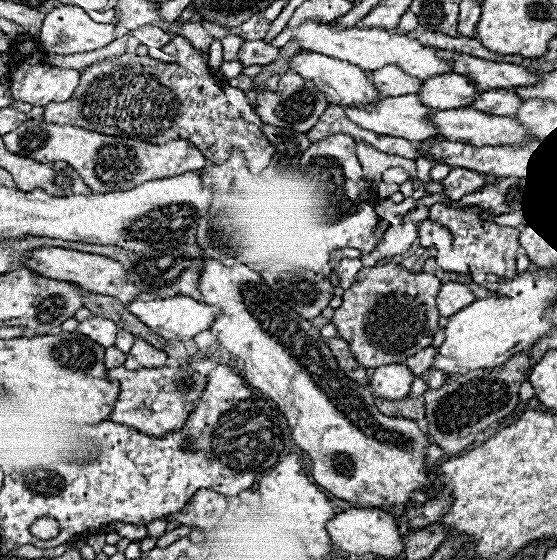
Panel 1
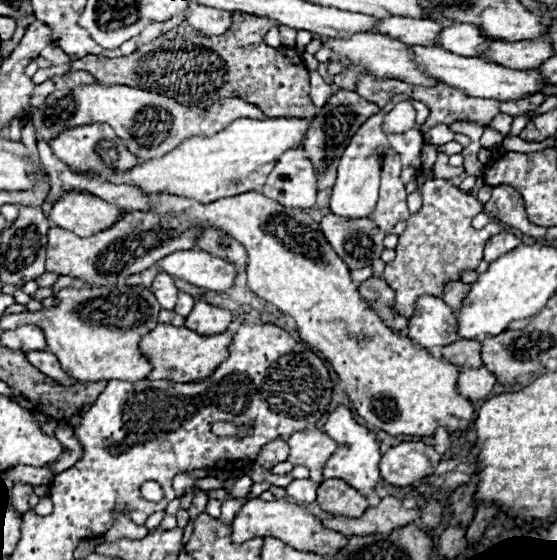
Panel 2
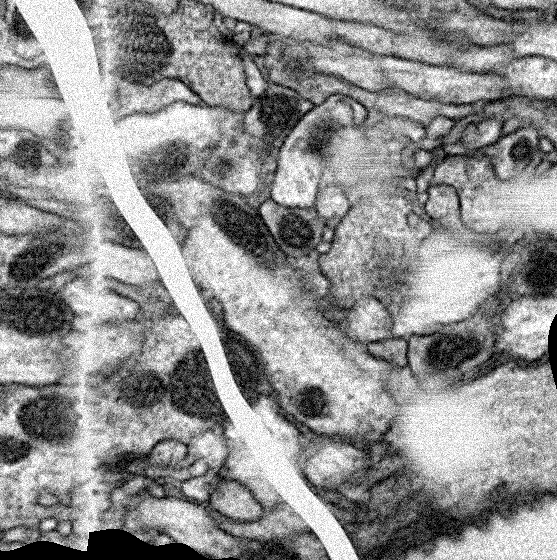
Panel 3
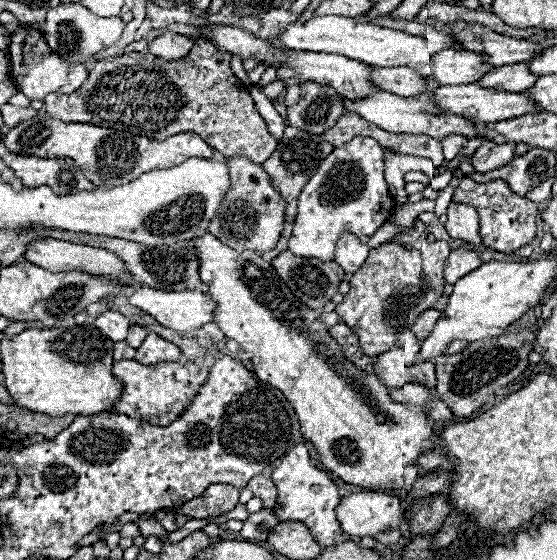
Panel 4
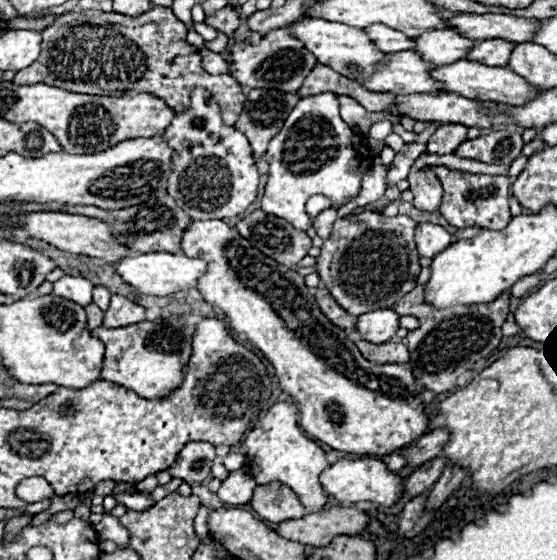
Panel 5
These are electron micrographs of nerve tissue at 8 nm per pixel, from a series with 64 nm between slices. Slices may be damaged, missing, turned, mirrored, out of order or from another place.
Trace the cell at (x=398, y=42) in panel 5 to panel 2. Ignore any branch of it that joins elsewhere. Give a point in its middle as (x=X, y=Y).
(x=413, y=31)

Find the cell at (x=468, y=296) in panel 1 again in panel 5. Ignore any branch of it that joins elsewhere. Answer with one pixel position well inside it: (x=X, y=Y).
(x=431, y=240)

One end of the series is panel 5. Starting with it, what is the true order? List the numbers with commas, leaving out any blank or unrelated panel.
5, 1, 4, 3, 2

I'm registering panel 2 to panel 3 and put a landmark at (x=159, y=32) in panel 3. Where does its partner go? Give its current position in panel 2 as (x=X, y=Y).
(x=211, y=51)

